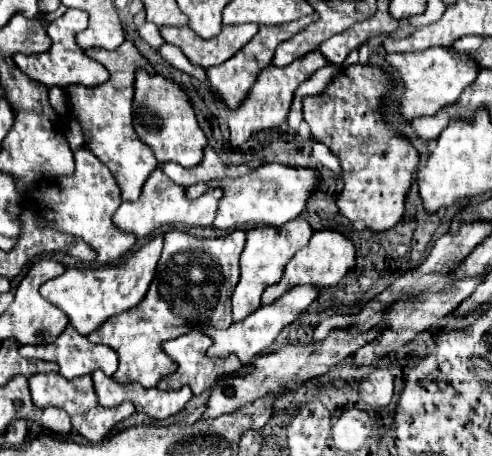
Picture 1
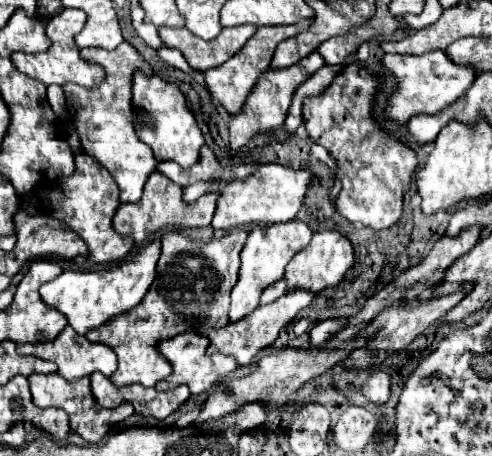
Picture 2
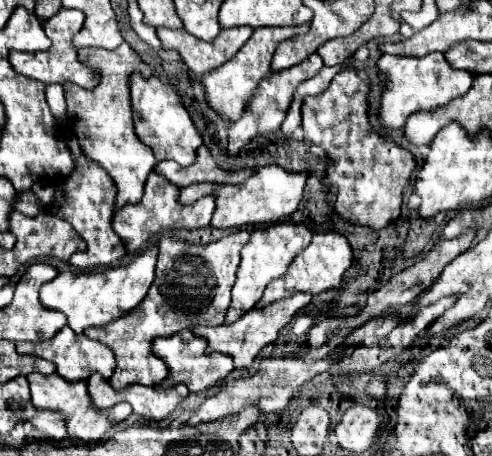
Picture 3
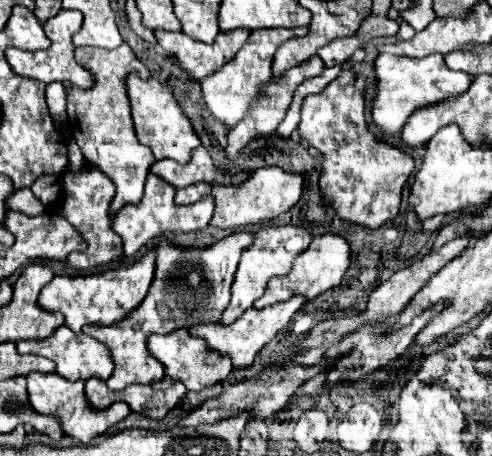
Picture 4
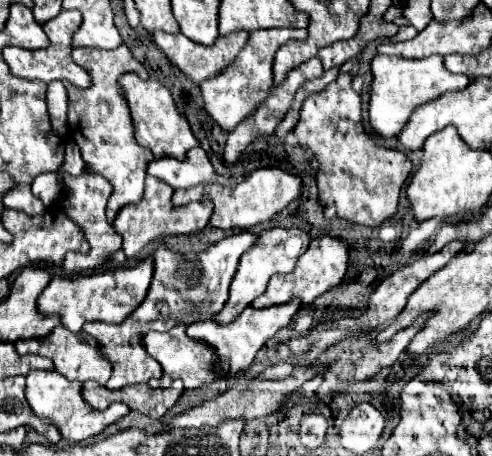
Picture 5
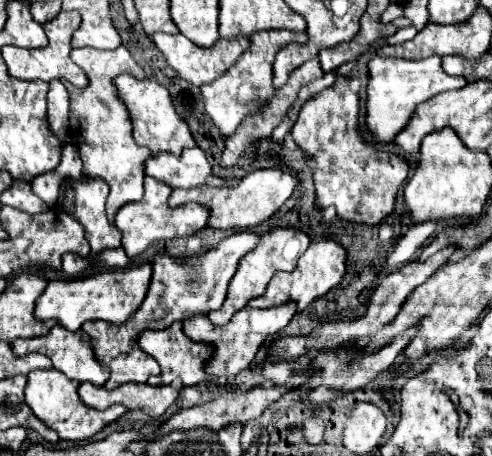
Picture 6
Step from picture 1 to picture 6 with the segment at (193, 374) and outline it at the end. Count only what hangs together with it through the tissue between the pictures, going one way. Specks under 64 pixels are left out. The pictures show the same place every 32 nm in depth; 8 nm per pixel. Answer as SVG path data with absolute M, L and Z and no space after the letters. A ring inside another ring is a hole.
M176 322L172 328L166 330L146 330L140 334L138 338L138 346L144 348L144 352L152 354L152 358L156 358L156 362L162 368L162 374L156 378L150 378L148 384L150 386L160 386L160 384L170 384L174 378L180 378L184 382L184 386L198 386L202 382L210 382L212 378L206 374L204 364L212 358L214 348L208 344L200 344L190 340L184 330L182 330L182 322Z

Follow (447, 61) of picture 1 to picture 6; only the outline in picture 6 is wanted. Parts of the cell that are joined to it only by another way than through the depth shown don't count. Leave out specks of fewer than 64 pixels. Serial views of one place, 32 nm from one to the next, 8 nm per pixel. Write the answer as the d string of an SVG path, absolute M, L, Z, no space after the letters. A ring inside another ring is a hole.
M374 56L368 64L370 82L368 82L368 102L366 102L366 126L370 134L380 140L392 140L410 120L412 112L418 104L430 100L442 90L460 90L468 84L462 76L448 76L442 68L440 56L430 56L424 60L402 60L402 58L386 58Z

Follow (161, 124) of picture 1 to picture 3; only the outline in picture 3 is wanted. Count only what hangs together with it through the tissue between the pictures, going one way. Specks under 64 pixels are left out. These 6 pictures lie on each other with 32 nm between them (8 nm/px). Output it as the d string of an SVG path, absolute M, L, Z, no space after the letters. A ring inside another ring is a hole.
M134 72L130 78L132 92L132 114L134 128L138 138L152 148L156 160L176 160L180 166L190 166L196 158L196 150L202 146L202 136L194 128L184 102L180 102L180 94L172 84L162 82L160 78L142 78L140 72Z

